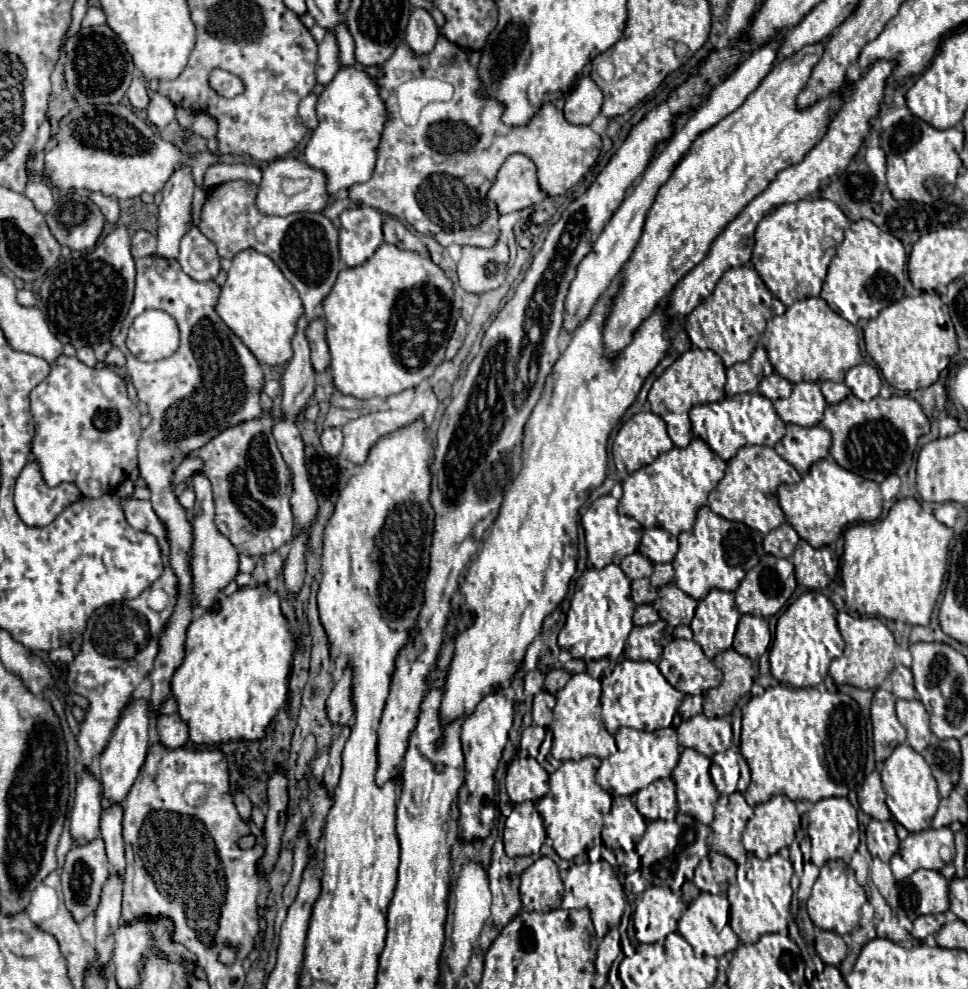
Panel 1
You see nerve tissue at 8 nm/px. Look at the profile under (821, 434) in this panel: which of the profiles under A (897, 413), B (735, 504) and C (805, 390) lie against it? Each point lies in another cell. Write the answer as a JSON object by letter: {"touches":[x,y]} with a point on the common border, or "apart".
{"A":{"touches":[829,434]},"B":{"touches":[787,461]},"C":{"touches":[801,425]}}

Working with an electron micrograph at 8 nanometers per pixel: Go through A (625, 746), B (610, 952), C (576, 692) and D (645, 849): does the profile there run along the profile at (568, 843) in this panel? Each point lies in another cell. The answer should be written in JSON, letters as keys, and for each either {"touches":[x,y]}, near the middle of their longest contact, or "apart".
{"A":{"touches":[599,784]},"B":"apart","C":{"touches":[580,758]},"D":"apart"}

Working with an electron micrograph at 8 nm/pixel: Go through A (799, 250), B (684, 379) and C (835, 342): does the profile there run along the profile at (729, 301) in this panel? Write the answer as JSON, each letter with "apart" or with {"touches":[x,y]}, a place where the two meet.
{"A":{"touches":[767,286]},"B":{"touches":[713,352]},"C":{"touches":[768,320]}}

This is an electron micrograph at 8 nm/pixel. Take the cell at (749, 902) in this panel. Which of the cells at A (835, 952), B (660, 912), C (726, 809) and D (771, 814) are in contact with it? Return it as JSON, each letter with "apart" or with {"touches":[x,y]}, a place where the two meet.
{"A":"apart","B":"apart","C":{"touches":[745,861]},"D":{"touches":[763,859]}}

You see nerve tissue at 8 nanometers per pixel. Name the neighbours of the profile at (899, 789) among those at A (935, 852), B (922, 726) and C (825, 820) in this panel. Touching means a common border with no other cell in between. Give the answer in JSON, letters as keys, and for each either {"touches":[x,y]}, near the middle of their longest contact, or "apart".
{"A":{"touches":[920,830]},"B":{"touches":[912,748]},"C":"apart"}

